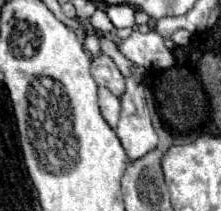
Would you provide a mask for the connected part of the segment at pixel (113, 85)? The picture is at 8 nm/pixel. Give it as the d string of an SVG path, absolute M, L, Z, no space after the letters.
M103 54L99 58L93 58L91 74L93 74L93 78L95 78L95 82L99 86L109 88L117 98L123 96L125 78L123 78L123 74L117 70L117 66L113 64L113 60L107 54Z

